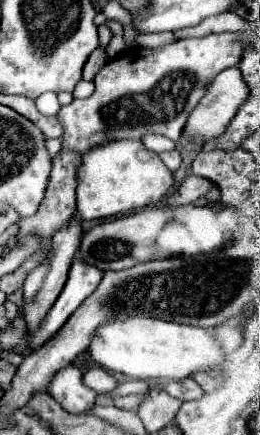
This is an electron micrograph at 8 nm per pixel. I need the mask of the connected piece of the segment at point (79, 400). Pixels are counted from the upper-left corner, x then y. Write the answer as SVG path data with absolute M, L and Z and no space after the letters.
M69 365L57 371L47 385L47 393L69 413L85 413L95 405L97 393L83 385L81 369Z

